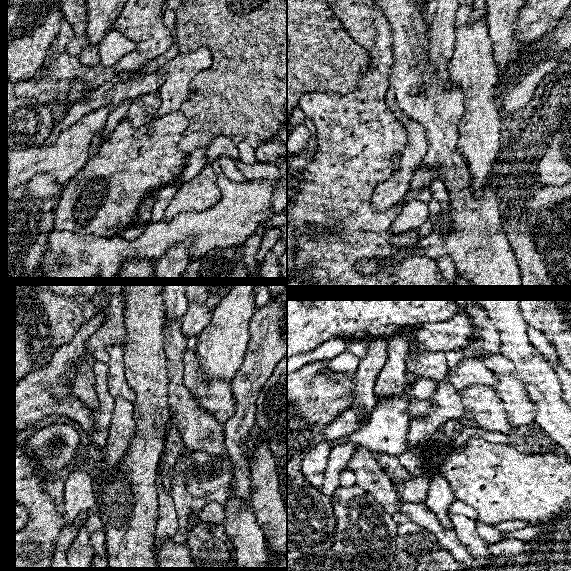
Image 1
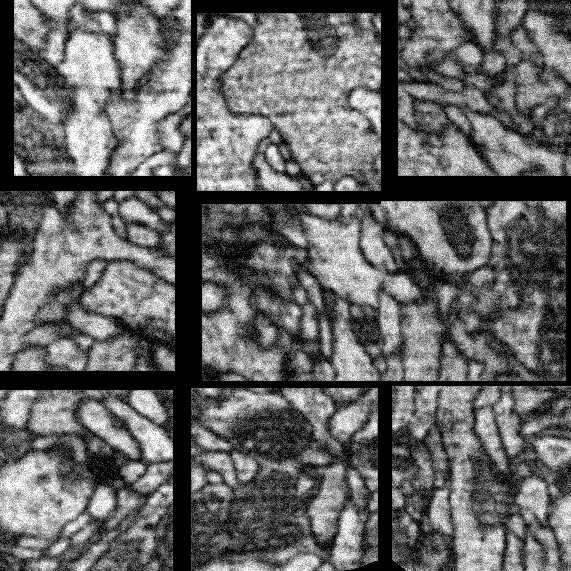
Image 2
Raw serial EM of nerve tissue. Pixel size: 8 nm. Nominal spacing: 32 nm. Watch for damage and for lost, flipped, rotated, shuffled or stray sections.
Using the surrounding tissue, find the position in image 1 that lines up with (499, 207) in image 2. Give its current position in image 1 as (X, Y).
(49, 180)

